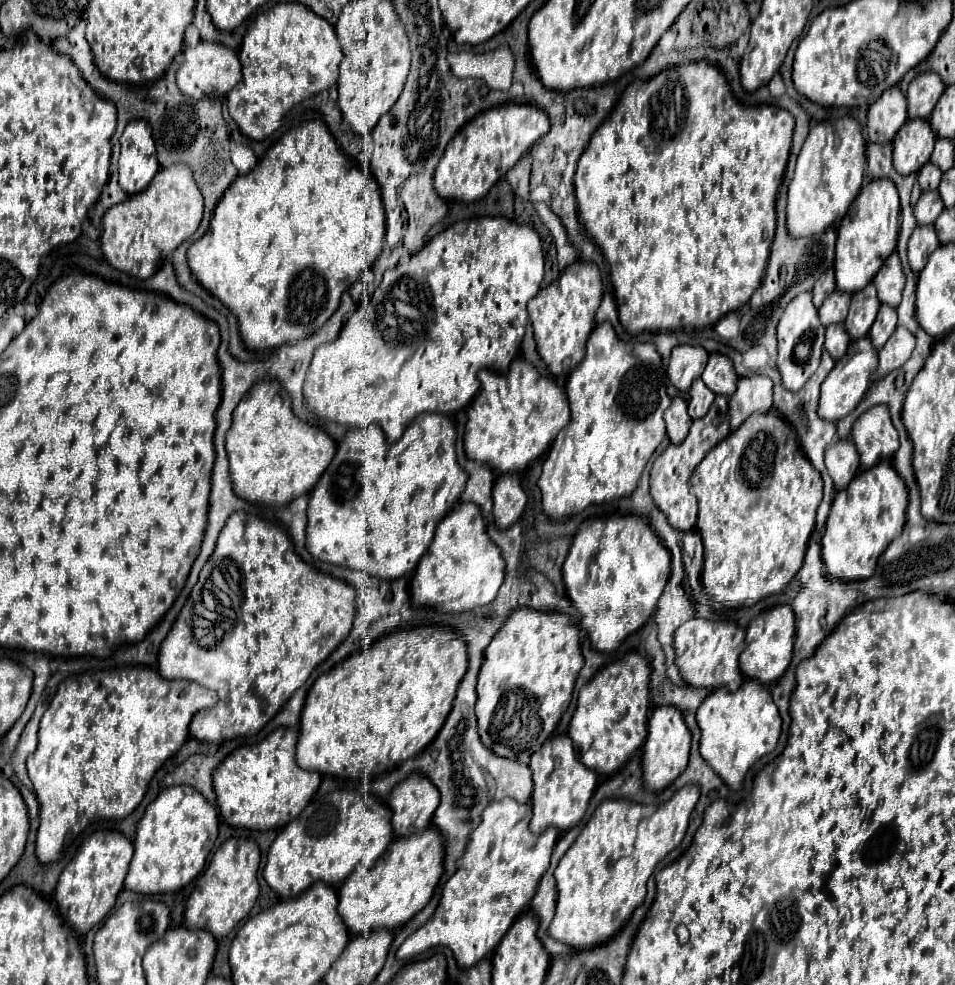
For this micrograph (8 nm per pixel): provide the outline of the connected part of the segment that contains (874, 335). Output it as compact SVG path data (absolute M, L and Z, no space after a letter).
M882 305L878 311L878 317L868 333L874 349L882 349L882 345L888 341L888 337L892 335L894 329L896 329L896 309Z

